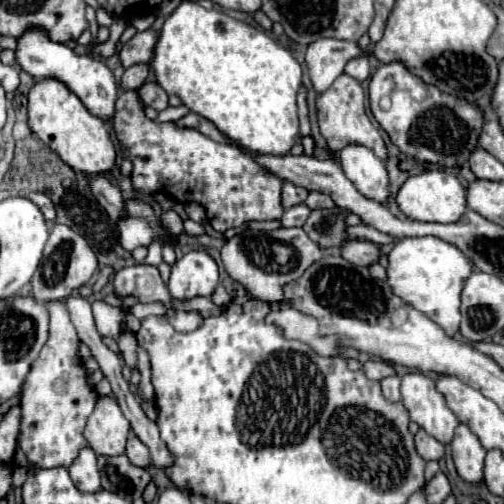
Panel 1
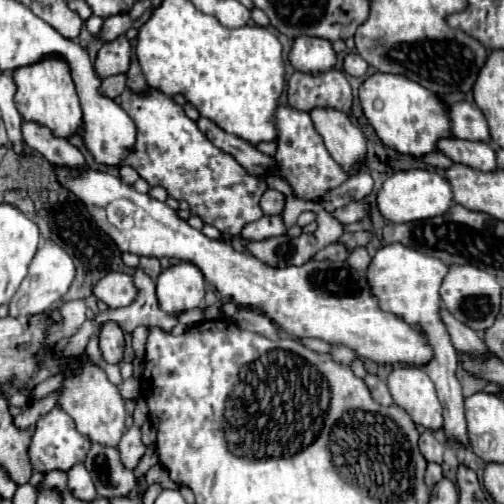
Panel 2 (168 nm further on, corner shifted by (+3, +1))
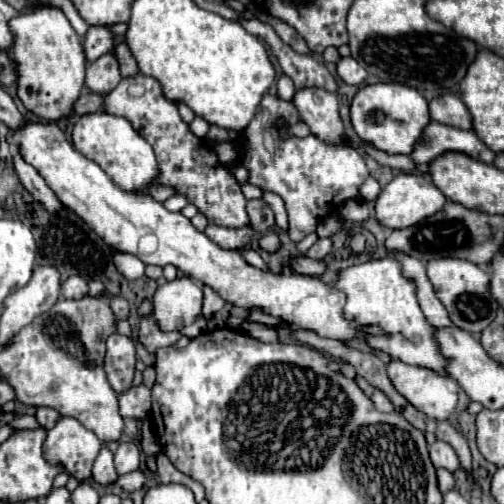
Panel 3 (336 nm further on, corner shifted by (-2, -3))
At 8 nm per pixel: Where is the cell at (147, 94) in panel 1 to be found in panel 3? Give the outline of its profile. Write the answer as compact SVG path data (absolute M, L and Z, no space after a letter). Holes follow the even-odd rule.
M117 44L117 46L113 48L113 54L117 56L119 66L121 66L121 74L123 74L125 78L139 74L139 66L137 66L137 62L135 62L133 54L129 52L127 44Z

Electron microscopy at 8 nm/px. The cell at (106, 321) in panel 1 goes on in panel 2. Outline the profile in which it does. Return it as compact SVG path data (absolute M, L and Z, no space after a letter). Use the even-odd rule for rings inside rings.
M106 322L100 330L100 352L108 364L120 364L124 358L124 332L116 322Z

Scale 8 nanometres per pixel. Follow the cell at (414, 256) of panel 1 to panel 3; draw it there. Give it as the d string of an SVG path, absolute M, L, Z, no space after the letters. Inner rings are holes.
M395 256L369 260L365 264L355 264L347 270L341 270L335 286L347 294L345 316L349 320L359 320L363 324L379 324L389 334L365 336L365 342L371 348L381 350L393 358L399 358L401 362L433 370L439 376L449 376L447 364L451 360L441 354L439 344L435 340L435 328L427 324L427 318L421 312L421 306L417 302L417 284L403 276L401 262ZM409 342L413 346L409 346ZM405 350L409 350L409 354L405 354Z

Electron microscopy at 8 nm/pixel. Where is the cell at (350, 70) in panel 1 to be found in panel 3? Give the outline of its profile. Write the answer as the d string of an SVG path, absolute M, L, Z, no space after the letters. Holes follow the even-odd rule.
M347 56L347 58L341 58L337 62L337 76L343 78L347 84L357 84L359 86L359 84L365 82L367 70L361 68L351 56Z

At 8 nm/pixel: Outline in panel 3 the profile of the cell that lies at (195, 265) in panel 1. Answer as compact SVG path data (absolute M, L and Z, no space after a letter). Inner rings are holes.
M189 276L175 278L157 288L153 318L161 330L181 330L195 322L203 306L203 288Z

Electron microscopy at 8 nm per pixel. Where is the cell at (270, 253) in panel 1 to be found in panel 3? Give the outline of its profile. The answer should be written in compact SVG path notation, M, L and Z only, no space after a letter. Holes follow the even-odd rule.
M319 238L319 240L309 248L307 257L321 260L321 258L325 258L331 250L333 250L333 242L331 242L331 238Z

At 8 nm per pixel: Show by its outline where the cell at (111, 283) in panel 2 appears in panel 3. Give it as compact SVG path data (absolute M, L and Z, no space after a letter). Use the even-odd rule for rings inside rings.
M113 296L113 298L111 298L111 310L115 312L115 316L117 316L119 320L127 320L127 316L129 316L129 304L127 304L127 300L121 298L121 296Z

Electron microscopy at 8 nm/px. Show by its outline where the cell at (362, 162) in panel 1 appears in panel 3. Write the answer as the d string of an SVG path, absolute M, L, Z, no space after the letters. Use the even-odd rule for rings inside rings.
M305 88L293 96L293 104L299 110L303 122L311 132L327 144L347 144L343 120L339 116L337 96L323 92L321 88Z

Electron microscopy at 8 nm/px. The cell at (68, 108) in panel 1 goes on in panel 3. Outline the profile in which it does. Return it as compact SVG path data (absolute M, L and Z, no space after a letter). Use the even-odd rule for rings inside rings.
M55 6L35 8L31 14L21 14L11 20L11 30L15 32L13 60L17 64L17 96L23 106L47 122L71 118L73 104L85 86L87 60L79 36L65 14Z

